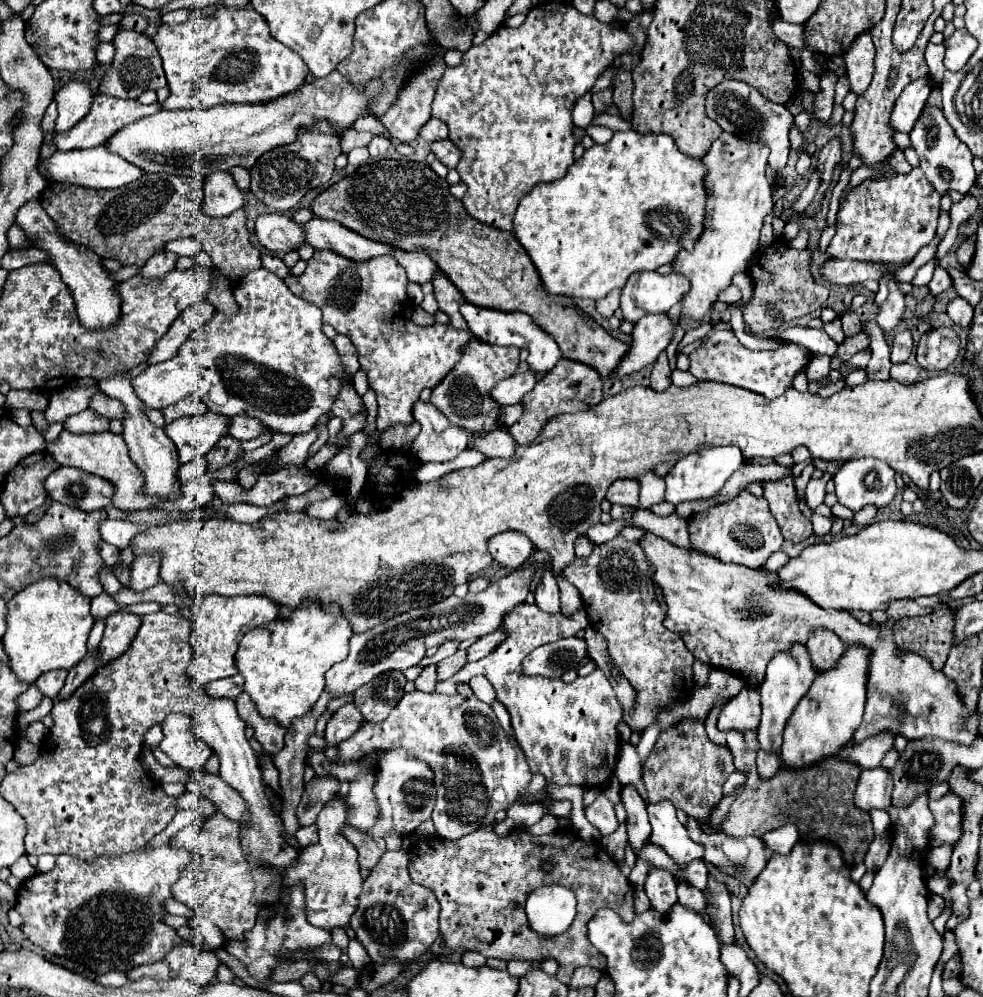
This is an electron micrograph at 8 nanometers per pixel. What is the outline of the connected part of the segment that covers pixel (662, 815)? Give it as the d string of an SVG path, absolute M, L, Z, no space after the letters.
M670 801L650 803L648 815L652 823L652 835L650 843L662 847L666 855L672 857L678 869L684 869L694 859L700 859L704 855L704 847L694 843L682 823L676 817L676 809Z

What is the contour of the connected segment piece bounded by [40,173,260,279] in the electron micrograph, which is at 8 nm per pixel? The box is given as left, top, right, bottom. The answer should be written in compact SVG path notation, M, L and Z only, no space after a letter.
M144 173L134 183L108 191L50 183L40 203L56 221L60 235L122 265L142 267L170 241L196 237L224 277L240 279L244 273L260 269L260 251L250 243L244 209L226 217L208 217L202 209L202 177Z

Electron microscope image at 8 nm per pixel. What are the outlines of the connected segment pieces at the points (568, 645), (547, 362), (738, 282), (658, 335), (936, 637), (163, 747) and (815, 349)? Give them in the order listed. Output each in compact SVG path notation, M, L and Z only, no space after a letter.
M576 637L558 639L536 647L522 663L524 675L540 677L562 677L564 671L576 669L578 661L586 657L586 641Z
M464 303L460 307L462 317L468 321L468 329L484 343L492 343L492 345L516 345L516 347L526 347L530 351L526 363L530 365L530 371L542 375L546 371L550 371L558 359L562 357L556 341L552 337L548 337L544 331L536 329L536 325L532 325L532 319L524 313L500 313L496 309L484 309L484 307L476 307L472 303Z
M744 272L735 275L732 280L732 284L735 284L735 286L739 287L743 292L743 301L740 301L738 304L732 305L734 308L737 308L749 301L750 297L752 296L753 283L749 275Z
M666 313L642 317L632 331L632 347L628 355L620 361L612 377L626 377L646 365L652 365L658 355L670 345L674 323Z
M936 609L928 617L910 617L896 621L894 641L898 649L922 655L934 669L942 669L948 651L954 645L954 617L948 609Z
M170 713L160 725L164 731L164 739L158 745L160 751L186 771L202 771L212 749L198 737L192 737L188 715Z
M788 327L782 329L774 335L776 339L784 341L784 343L800 343L804 347L808 347L814 355L834 355L838 345L826 335L824 329L806 329L806 327Z

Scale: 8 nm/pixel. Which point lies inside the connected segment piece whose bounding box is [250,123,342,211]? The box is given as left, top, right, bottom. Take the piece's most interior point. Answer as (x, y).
(280, 179)

